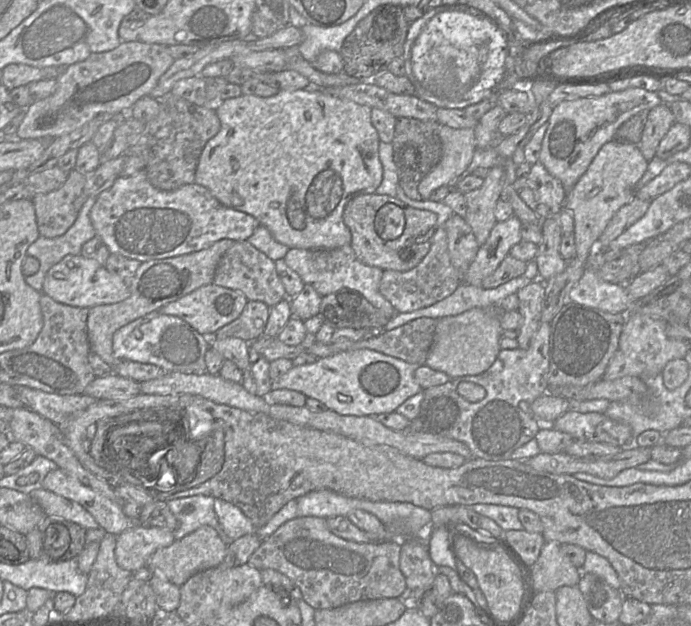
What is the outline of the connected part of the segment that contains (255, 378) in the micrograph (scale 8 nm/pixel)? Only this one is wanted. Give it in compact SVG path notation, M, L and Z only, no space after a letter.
M249 347L249 366L242 370L242 386L251 394L267 399L273 389L269 366L270 362L262 354Z

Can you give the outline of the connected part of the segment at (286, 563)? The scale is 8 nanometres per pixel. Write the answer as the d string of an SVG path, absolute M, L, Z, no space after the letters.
M297 517L263 540L248 564L258 570L274 569L287 576L314 610L333 609L357 601L398 598L407 588L399 567L404 541L352 542L334 535L324 518Z

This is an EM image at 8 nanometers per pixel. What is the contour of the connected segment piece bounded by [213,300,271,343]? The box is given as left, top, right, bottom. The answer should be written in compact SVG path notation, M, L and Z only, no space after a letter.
M248 300L240 316L217 330L213 337L218 339L234 337L251 343L263 336L270 308L264 302Z

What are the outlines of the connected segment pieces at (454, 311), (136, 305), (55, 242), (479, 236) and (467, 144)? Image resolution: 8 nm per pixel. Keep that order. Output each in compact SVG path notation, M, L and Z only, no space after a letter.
M541 274L536 275L532 280L522 275L493 289L461 283L451 295L429 307L411 312L396 312L383 328L384 330L393 329L421 317L439 319L454 316L473 308L497 308L501 321L502 300L510 294L517 294L518 290L533 282L545 287L547 279Z
M221 239L197 252L141 262L130 283L130 296L127 299L114 304L89 308L87 332L91 351L99 355L111 367L119 361L124 361L116 360L113 356L113 334L128 323L160 310L201 286L211 284L218 262L234 243L235 241L231 239Z
M89 196L83 204L74 224L61 236L46 238L39 236L27 249L27 255L39 260L37 273L24 277L26 283L42 292L49 269L67 255L80 255L83 245L96 235L90 212L97 197Z
M501 164L490 168L488 175L484 179L484 184L479 188L464 194L467 203L467 213L465 221L470 225L478 245L484 245L490 235L492 228L497 223L495 217L495 206L500 199L501 191L505 185L506 172Z
M440 126L442 157L436 167L419 183L418 191L423 200L441 186L453 184L467 169L476 149L475 129L454 129Z

